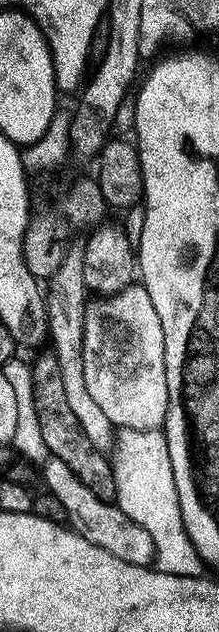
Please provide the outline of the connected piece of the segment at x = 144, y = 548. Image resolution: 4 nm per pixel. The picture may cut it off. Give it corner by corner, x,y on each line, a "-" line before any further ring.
50,458
41,465
41,468
47,490
62,507
67,520
65,523
73,531
81,534
88,542
92,542
92,546
98,546
100,550
112,554
112,558
120,558
141,568
154,564
152,538
148,538
148,532
139,524
124,515
118,509
117,503
96,498
96,494
92,494
92,490
88,490
88,486
84,486
84,482
80,482
80,478
76,478
76,474
72,474
72,470
64,466
64,462

